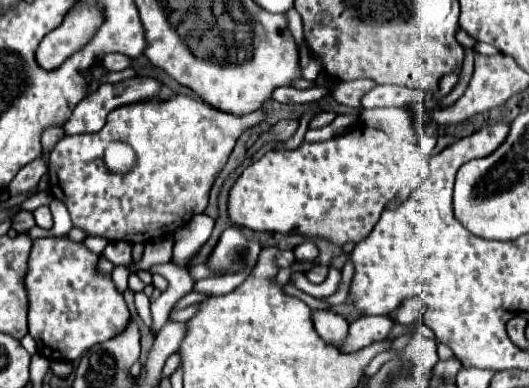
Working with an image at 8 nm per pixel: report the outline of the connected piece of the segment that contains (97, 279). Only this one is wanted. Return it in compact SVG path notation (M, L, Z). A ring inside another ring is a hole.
M65 235L39 237L33 241L29 271L25 277L25 287L29 295L29 335L35 339L39 355L47 357L49 361L75 361L89 347L113 339L125 329L125 323L129 323L131 319L123 295L115 289L111 275L105 275L97 269L97 261L99 255L85 249L81 243L73 243Z

